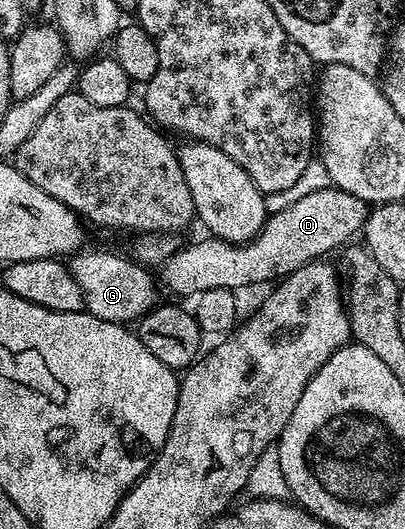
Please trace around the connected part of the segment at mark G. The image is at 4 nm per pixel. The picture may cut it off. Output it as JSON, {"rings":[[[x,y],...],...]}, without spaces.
{"rings":[[[91,247],[71,254],[70,268],[74,279],[78,279],[78,287],[82,287],[85,310],[93,313],[98,319],[136,323],[158,304],[157,278],[153,274],[152,278],[148,274],[151,272],[141,262],[131,256],[128,257],[123,257],[120,253],[107,253],[104,249],[91,249]]]}

